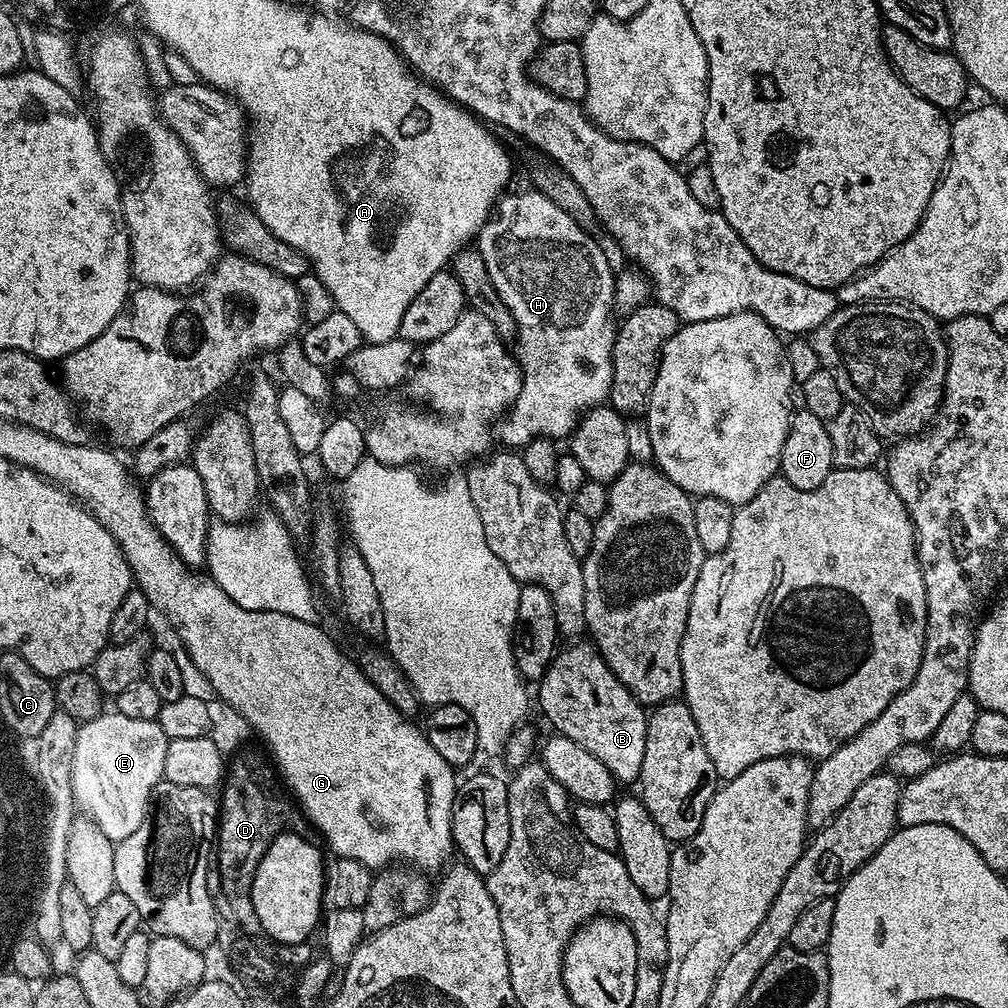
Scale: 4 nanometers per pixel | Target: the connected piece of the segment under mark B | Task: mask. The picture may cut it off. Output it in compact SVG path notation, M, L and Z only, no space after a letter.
M572 642L569 648L561 647L556 655L552 657L552 663L548 665L548 669L544 672L544 677L538 681L540 688L540 708L544 711L544 716L553 724L555 731L561 736L570 738L570 742L578 742L578 746L582 746L585 750L590 750L590 754L594 754L594 758L598 758L598 762L602 762L602 766L606 766L606 770L610 770L610 774L621 785L635 785L639 781L642 774L642 757L646 755L646 726L648 725L648 712L645 705L634 698L634 694L621 680L614 674L614 670L610 670L610 666L606 666L606 662L602 658L602 654L596 649L596 645L591 642L585 644L576 644L580 642Z

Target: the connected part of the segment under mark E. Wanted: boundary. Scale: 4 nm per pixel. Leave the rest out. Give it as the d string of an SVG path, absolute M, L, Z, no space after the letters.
M115 710L105 711L76 729L72 796L114 842L125 840L142 826L152 792L164 780L168 736L156 720L126 718Z

